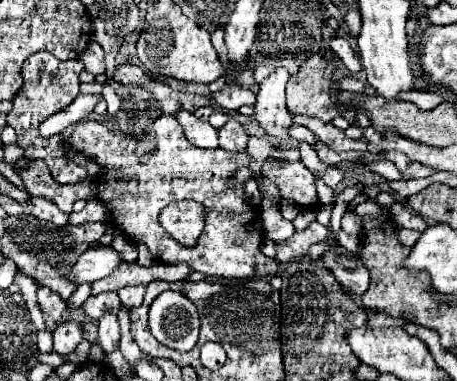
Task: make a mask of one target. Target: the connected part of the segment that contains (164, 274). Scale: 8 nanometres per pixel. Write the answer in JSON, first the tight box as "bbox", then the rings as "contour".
{"bbox":[151,263,191,281],"contour":[[[155,263],[151,267],[151,273],[153,273],[153,279],[183,281],[191,273],[191,269],[187,265],[161,265],[161,263]]]}

